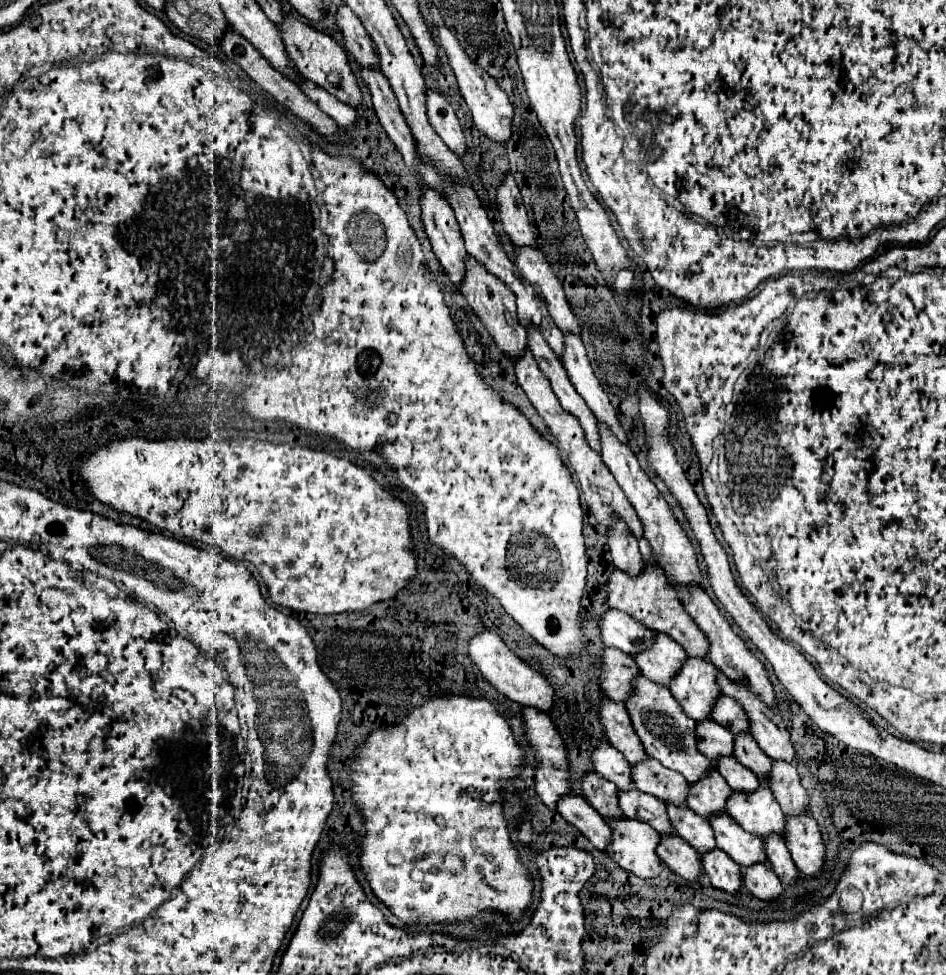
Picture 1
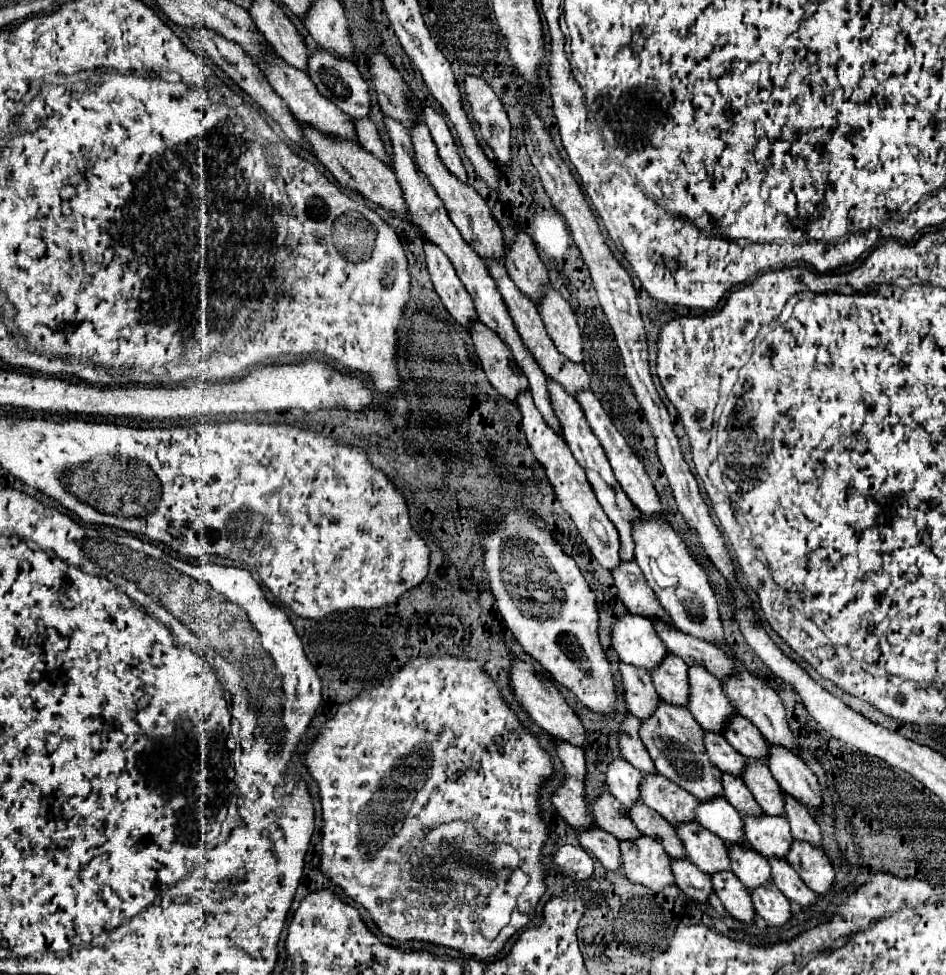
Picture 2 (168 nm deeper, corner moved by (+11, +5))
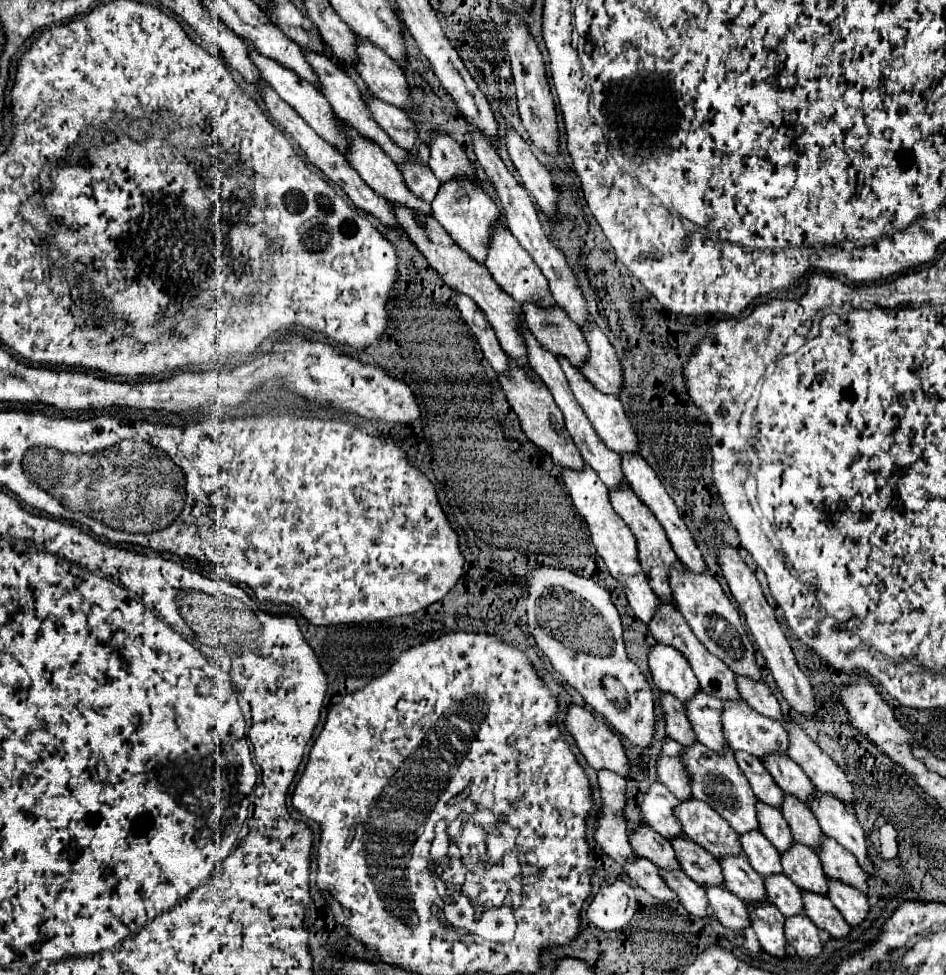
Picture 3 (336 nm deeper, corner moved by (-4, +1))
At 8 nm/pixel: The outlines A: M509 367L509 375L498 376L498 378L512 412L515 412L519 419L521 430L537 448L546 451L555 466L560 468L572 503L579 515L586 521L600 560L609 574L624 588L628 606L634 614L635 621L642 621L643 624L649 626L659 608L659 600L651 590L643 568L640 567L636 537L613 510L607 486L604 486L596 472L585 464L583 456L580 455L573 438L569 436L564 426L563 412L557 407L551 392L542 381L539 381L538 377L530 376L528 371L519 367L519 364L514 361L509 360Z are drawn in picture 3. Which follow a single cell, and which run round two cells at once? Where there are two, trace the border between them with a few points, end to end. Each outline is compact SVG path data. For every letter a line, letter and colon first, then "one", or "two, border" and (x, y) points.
A: two, border (585, 464), (581, 469), (560, 468)

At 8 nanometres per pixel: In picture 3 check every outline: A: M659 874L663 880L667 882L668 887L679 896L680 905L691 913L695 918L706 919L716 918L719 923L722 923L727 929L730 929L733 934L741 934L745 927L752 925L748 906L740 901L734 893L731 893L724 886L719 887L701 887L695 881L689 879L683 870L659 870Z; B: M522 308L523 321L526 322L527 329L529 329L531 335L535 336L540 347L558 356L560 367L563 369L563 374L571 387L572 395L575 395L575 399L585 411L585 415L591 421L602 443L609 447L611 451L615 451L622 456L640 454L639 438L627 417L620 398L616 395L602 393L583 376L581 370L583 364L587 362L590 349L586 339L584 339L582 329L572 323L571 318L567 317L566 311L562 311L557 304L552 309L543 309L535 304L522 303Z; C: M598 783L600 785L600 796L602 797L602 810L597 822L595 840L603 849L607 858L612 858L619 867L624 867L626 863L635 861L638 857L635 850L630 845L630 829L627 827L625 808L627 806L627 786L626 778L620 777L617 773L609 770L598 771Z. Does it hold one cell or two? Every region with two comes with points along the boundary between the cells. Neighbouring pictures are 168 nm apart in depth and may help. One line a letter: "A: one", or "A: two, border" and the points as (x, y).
A: two, border (705, 888), (709, 910), (713, 916)
B: two, border (558, 356), (563, 356), (580, 371)
C: one

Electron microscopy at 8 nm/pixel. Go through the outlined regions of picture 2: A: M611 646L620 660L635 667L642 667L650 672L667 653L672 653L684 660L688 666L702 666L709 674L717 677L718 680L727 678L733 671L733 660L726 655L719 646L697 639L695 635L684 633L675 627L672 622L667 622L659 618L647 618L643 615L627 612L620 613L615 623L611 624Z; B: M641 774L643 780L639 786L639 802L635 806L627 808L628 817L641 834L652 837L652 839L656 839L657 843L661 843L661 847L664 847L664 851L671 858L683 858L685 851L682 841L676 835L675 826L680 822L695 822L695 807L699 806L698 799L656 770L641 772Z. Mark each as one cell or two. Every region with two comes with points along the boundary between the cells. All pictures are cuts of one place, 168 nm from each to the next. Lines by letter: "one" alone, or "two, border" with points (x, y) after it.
A: two, border (649, 618), (657, 637), (669, 651)
B: two, border (639, 800), (641, 799), (674, 826)

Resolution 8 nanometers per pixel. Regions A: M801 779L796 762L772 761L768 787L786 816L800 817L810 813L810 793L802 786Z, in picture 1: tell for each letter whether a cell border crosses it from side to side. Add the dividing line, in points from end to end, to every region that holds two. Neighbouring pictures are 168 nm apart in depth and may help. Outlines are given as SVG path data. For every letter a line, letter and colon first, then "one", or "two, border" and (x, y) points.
A: one

